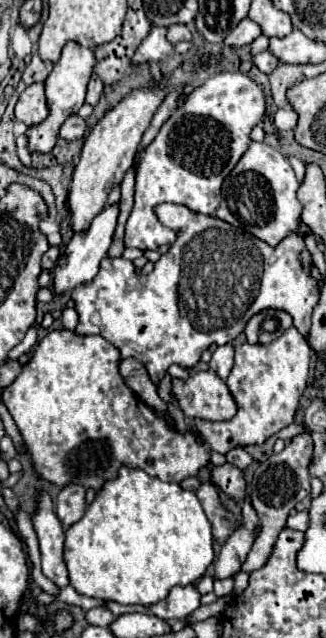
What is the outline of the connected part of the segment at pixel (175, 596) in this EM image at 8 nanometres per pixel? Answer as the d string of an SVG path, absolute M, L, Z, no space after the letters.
M175 586L165 600L151 606L151 614L161 620L185 618L199 608L199 598L201 596L195 586Z

